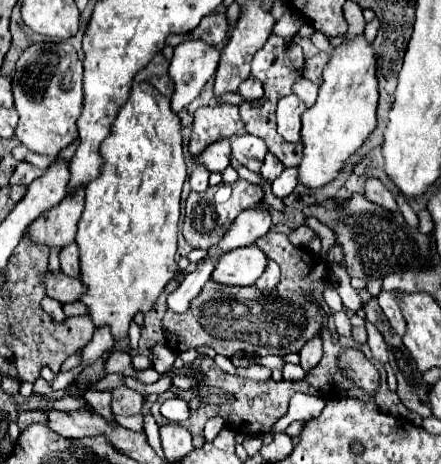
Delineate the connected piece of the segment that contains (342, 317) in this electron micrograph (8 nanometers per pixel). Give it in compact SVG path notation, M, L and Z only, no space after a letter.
M345 311L335 313L335 325L337 325L337 331L339 331L343 337L351 337L351 321L349 321L349 317L345 315Z

